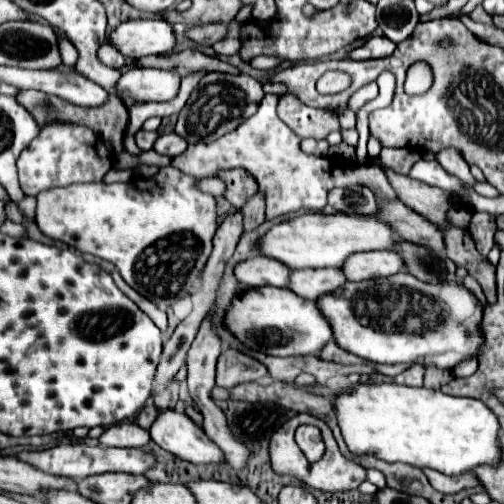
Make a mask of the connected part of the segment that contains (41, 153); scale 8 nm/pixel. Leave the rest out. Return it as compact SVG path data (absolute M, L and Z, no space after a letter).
M54 122L44 126L40 134L30 142L30 146L22 150L18 158L18 180L24 194L36 196L38 192L54 186L100 182L110 168L112 168L110 152L90 128Z

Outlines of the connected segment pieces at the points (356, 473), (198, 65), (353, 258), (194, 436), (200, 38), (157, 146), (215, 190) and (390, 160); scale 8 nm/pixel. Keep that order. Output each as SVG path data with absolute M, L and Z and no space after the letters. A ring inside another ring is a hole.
M296 414L294 418L286 420L280 426L280 430L276 434L272 434L270 446L268 446L268 454L270 454L270 466L272 466L272 470L276 474L294 476L304 488L312 488L312 490L320 490L320 492L328 492L328 494L334 494L334 492L350 492L350 490L356 490L366 480L366 470L360 464L350 462L350 460L346 460L340 454L338 444L336 444L336 440L332 436L332 430L326 426L326 422L322 422L320 418L316 418L312 414ZM300 424L314 424L322 432L322 440L326 444L326 452L324 452L324 456L318 462L308 462L306 456L304 456L304 452L298 448L296 440L294 440L294 430Z
M194 48L182 50L182 52L170 52L164 56L146 56L138 60L138 66L150 66L160 70L176 72L178 76L188 76L192 72L228 72L238 74L240 70L228 62L222 62L220 58L206 56Z
M390 250L350 254L350 258L346 258L346 262L342 264L342 272L350 282L368 280L368 278L386 278L400 272L402 268L404 268L404 262L400 254L394 254Z
M158 408L156 420L150 426L150 436L160 448L182 460L194 464L224 462L224 452L204 434L204 430L186 414L172 408Z
M210 24L210 26L198 26L198 28L188 28L186 36L194 42L194 44L204 44L204 46L212 46L214 42L222 40L228 32L228 26L220 26L220 24Z
M170 132L170 134L162 134L158 136L158 140L154 142L154 150L158 154L166 154L166 156L178 156L186 150L188 142L184 138L180 138L176 132Z
M196 178L196 184L194 184L198 190L214 196L214 198L220 198L222 192L224 192L224 184L220 178Z
M382 148L380 152L380 162L386 166L386 168L392 168L394 172L400 172L400 174L408 174L410 166L420 160L420 152L418 150L406 150L406 148Z

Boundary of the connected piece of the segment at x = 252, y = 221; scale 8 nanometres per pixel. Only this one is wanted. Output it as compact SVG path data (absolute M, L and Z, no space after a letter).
M258 190L242 206L242 212L244 212L244 218L246 218L244 220L244 230L252 230L258 224L262 224L264 222L264 210L266 210L266 198L262 198L262 192Z

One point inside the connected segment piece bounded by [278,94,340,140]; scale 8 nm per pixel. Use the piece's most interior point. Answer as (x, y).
(307, 122)

